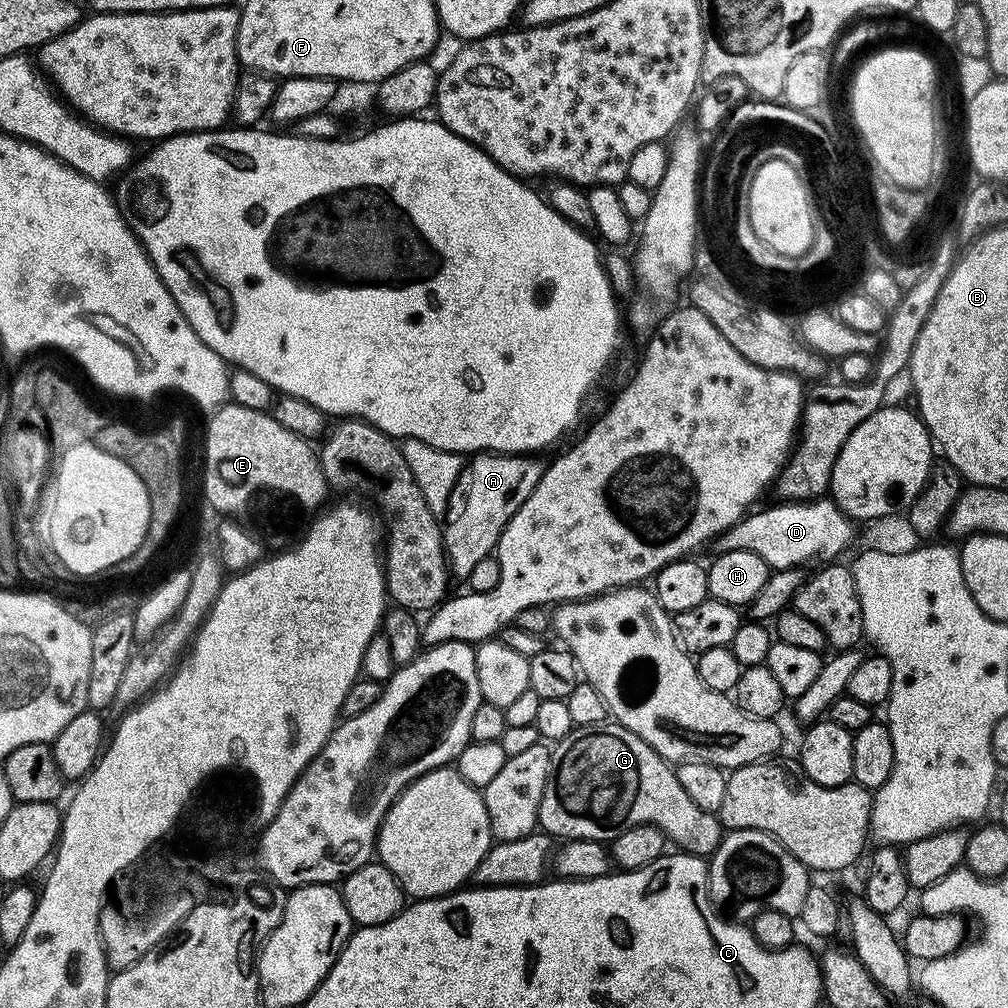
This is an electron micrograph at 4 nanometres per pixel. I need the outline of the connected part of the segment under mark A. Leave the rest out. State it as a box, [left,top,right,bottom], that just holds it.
[442,452,545,578]

